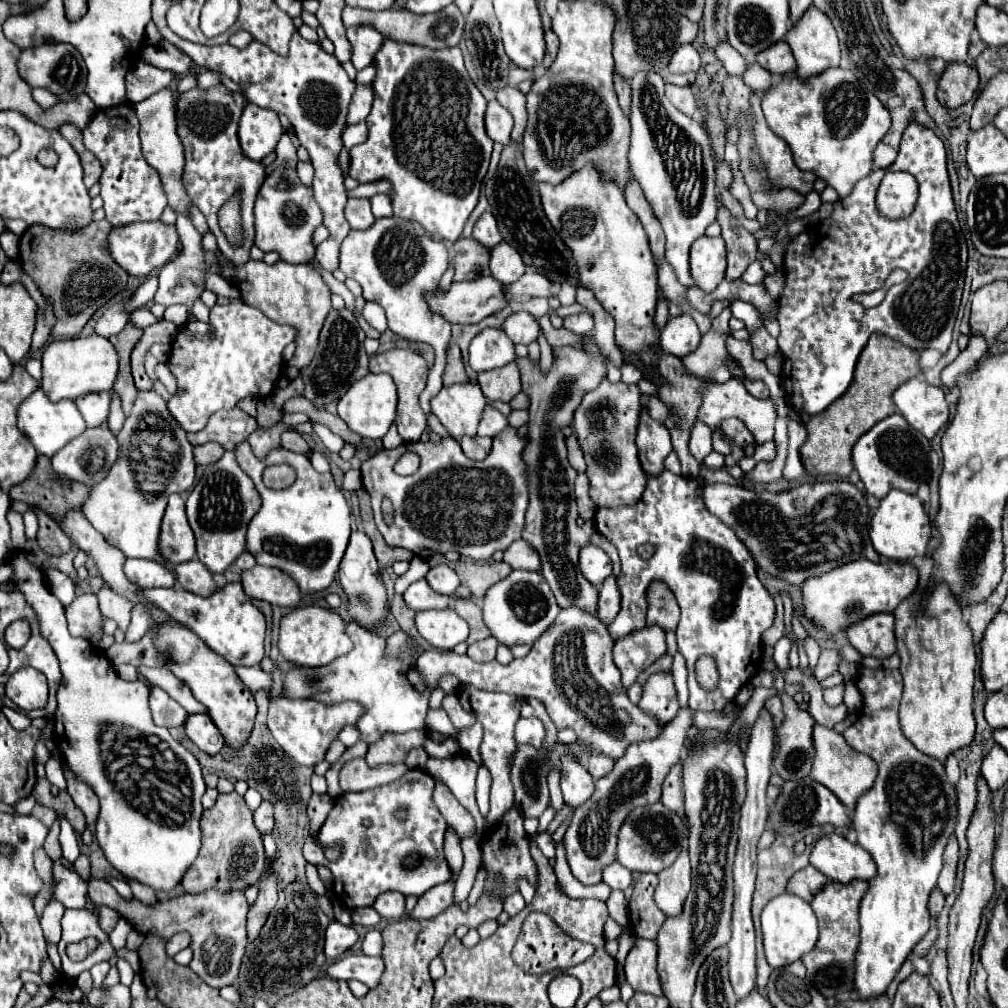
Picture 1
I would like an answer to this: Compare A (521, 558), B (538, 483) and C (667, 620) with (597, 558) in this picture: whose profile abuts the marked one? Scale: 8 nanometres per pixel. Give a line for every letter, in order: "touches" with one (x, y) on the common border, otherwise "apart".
A: apart
B: touches (581, 570)
C: apart

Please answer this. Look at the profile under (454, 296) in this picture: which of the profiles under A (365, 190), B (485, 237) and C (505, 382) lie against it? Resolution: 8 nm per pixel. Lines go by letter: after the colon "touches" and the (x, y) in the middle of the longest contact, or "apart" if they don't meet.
A: apart
B: apart
C: apart

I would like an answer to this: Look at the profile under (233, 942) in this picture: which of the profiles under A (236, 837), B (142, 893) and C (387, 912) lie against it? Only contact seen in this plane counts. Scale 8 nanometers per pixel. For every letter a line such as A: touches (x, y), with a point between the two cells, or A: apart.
A: touches (214, 888)
B: touches (144, 903)
C: apart

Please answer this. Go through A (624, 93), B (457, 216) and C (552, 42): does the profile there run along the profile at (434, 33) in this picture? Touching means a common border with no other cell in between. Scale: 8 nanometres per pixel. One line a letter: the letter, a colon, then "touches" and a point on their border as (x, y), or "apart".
A: apart
B: touches (420, 45)
C: apart

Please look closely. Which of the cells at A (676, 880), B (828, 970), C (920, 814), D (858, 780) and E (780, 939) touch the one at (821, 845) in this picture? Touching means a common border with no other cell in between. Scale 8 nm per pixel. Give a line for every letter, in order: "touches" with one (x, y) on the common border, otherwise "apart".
A: apart
B: touches (848, 881)
C: touches (871, 857)
D: apart
E: apart

